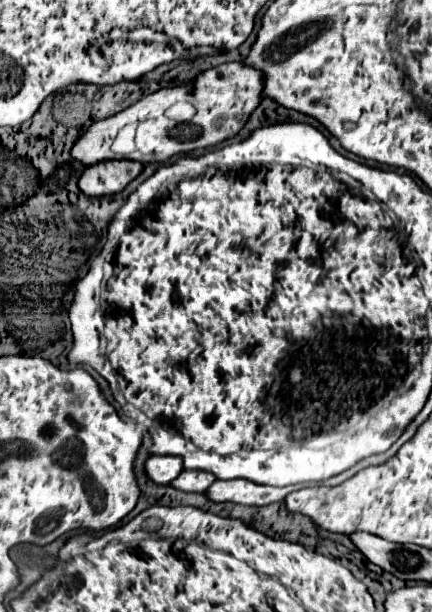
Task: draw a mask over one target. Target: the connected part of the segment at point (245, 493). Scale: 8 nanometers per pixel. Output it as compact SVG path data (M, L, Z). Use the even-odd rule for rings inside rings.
M216 480L206 490L206 496L212 502L232 502L240 506L266 506L284 500L286 494L300 488L302 488L300 484L272 488L272 486L260 486L246 480Z

